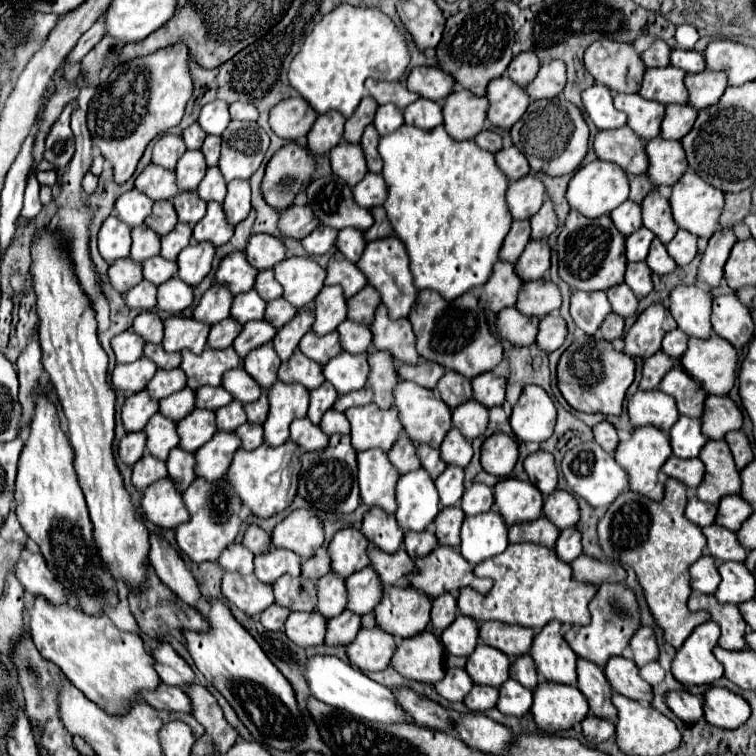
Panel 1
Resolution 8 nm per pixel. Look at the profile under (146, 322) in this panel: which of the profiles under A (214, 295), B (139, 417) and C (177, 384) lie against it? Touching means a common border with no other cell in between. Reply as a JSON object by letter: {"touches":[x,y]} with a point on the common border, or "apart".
{"A":"apart","B":"apart","C":"apart"}

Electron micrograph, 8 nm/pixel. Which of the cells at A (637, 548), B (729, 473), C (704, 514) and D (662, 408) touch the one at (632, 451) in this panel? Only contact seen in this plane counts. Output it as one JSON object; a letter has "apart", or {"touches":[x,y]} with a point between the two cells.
{"A":{"touches":[648,496]},"B":"apart","C":"apart","D":{"touches":[655,427]}}

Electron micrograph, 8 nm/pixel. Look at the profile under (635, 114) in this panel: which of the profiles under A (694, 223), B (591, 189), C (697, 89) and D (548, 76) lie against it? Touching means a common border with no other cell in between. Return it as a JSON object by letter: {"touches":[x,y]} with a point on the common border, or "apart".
{"A":"apart","B":"apart","C":"apart","D":"apart"}

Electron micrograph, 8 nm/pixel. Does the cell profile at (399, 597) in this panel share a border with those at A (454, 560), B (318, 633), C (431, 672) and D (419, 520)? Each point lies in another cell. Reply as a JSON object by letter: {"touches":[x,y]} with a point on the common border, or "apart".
{"A":{"touches":[421,591]},"B":"apart","C":{"touches":[412,636]},"D":"apart"}

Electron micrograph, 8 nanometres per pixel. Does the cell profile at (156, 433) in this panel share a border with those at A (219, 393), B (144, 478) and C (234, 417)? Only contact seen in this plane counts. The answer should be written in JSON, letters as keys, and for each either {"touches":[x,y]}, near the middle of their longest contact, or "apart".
{"A":"apart","B":{"touches":[155,456]},"C":"apart"}

